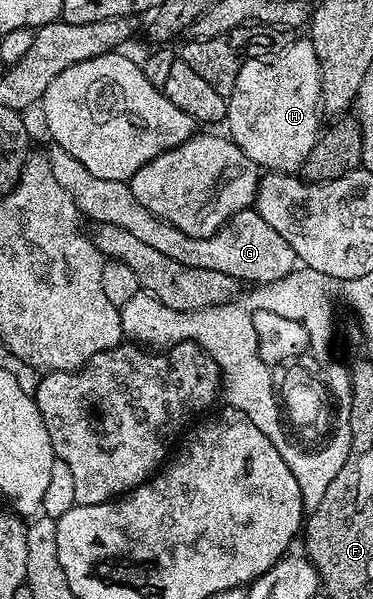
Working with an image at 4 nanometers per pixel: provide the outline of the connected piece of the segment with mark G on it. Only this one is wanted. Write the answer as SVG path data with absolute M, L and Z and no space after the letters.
M52 147L50 151L53 178L57 178L57 183L65 189L69 198L73 198L86 219L88 216L98 225L121 226L121 230L129 230L129 234L135 235L140 242L155 247L168 258L177 258L177 262L185 266L193 266L197 270L217 270L247 286L272 284L288 276L297 267L293 246L289 246L289 242L285 242L285 238L281 238L281 234L277 234L277 230L273 230L273 226L269 226L269 222L265 222L265 218L261 218L254 207L233 214L211 236L190 236L145 210L145 206L141 206L141 202L133 198L128 181L97 178L97 174L89 174L89 170L85 170L85 166L81 166L81 162L73 158L73 154L56 147Z

